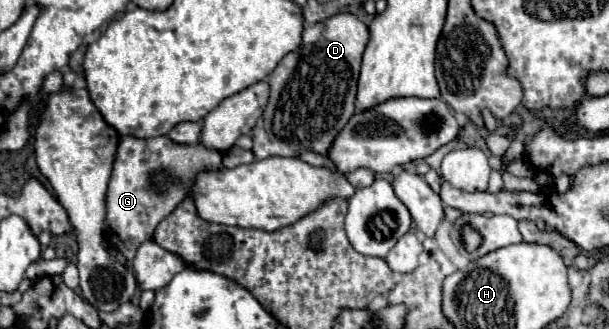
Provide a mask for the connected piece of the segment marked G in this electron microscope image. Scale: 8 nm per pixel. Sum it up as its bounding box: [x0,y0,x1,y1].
[105,136,223,262]

